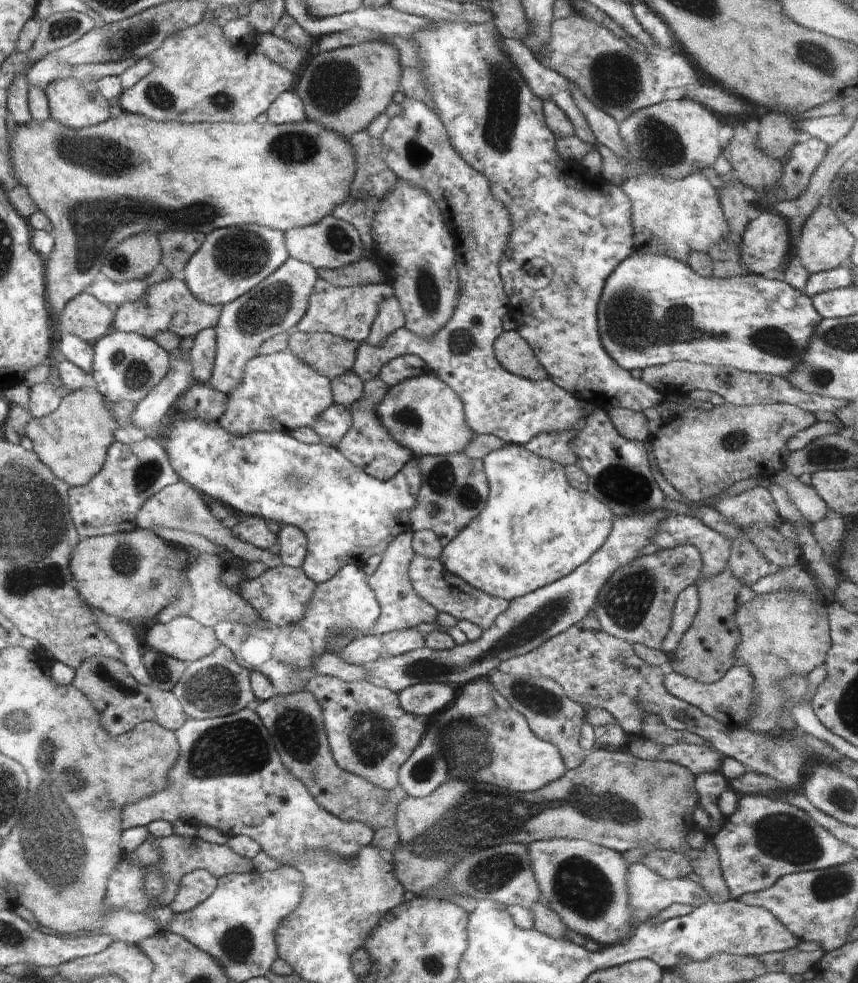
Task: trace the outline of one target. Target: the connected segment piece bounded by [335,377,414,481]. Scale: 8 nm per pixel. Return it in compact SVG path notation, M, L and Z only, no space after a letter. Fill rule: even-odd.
M372 378L368 382L363 382L362 396L360 400L350 405L352 410L352 428L348 430L335 446L346 460L353 462L360 470L378 480L385 481L398 474L410 460L414 457L408 448L398 444L395 438L378 420L376 416L376 406L382 402L382 398L388 394L388 384L384 384L380 378Z

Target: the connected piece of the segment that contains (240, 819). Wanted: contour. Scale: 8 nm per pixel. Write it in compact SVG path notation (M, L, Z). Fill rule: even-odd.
M252 707L243 708L225 717L212 717L202 720L187 718L186 722L184 722L178 730L175 730L175 735L178 740L180 752L178 752L178 758L176 758L174 766L170 768L170 778L166 778L168 788L164 788L164 790L160 790L160 792L154 792L150 798L142 798L140 802L134 802L133 805L126 806L124 826L127 829L147 827L155 820L166 820L169 823L174 822L174 820L182 820L182 822L188 822L188 824L192 824L194 827L210 826L210 828L216 828L218 832L222 832L222 834L226 834L228 837L236 835L250 836L250 838L253 838L260 844L262 851L270 857L280 858L286 865L290 865L291 862L298 860L301 856L309 855L312 850L314 850L314 852L316 852L316 850L330 852L330 854L336 854L338 858L358 858L356 853L359 853L364 846L370 844L375 829L371 829L370 826L366 826L366 824L362 824L362 822L344 822L342 819L329 813L314 800L314 796L310 794L306 786L304 786L294 774L290 774L290 770L282 764L282 760L280 760L280 756L278 756L278 752L276 752L274 748L274 742L272 742L268 729L264 726L258 714L253 711Z

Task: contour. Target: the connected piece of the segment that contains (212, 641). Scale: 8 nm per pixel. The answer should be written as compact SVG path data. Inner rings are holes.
M178 617L167 623L153 621L148 625L146 647L154 648L159 653L168 654L182 662L191 663L210 656L221 645L214 634L213 627L207 627L188 617Z

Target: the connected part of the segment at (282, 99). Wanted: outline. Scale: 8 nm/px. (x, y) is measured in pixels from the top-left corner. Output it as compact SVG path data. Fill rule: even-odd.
M284 91L270 103L267 122L270 124L298 124L306 120L304 104L300 97L293 91Z

